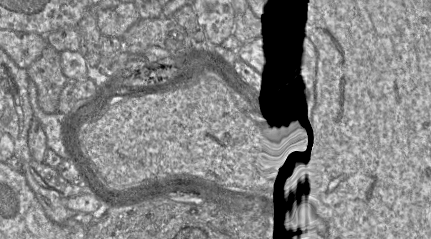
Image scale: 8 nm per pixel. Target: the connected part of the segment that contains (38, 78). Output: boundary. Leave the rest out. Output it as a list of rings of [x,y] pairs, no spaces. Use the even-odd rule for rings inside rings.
[[[48,45],[27,72],[37,87],[40,108],[48,114],[58,112],[60,94],[68,81],[62,71],[60,53]]]

